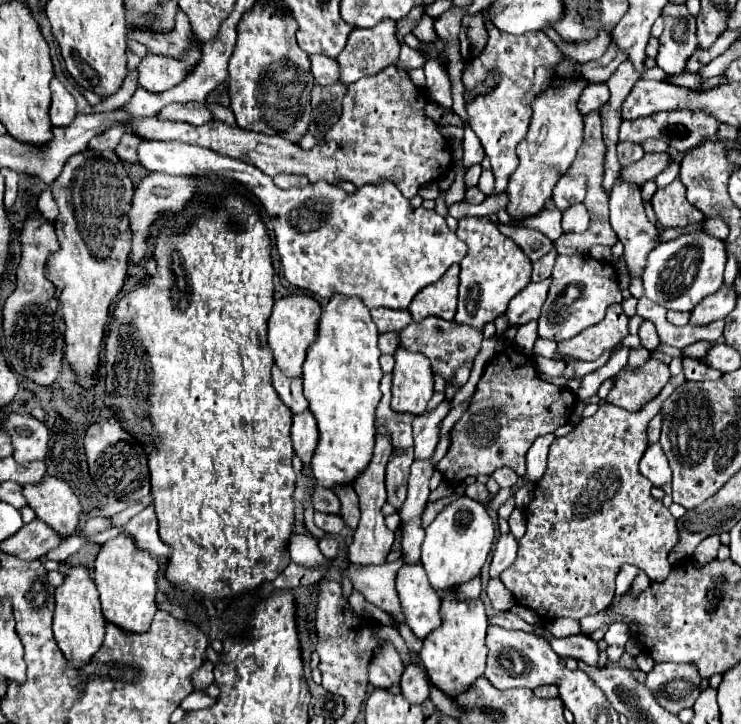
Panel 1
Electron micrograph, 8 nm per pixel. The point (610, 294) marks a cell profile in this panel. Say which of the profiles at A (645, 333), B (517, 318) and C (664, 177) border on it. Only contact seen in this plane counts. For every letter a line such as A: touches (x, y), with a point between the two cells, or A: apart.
A: apart
B: touches (544, 299)
C: apart

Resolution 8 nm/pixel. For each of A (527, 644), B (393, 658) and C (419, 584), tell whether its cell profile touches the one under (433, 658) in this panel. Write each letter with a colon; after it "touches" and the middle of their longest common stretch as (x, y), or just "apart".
A: touches (487, 649)
B: apart
C: touches (440, 616)

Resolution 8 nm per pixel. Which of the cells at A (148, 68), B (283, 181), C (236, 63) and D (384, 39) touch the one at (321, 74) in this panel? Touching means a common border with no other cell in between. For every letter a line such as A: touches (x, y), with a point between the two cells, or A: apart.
A: apart
B: apart
C: touches (309, 70)
D: touches (338, 69)

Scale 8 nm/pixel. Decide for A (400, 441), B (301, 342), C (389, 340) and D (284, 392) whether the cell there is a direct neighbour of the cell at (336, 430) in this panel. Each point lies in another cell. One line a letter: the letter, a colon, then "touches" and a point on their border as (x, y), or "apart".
A: touches (379, 400)
B: touches (312, 343)
C: touches (377, 345)
D: touches (304, 393)

